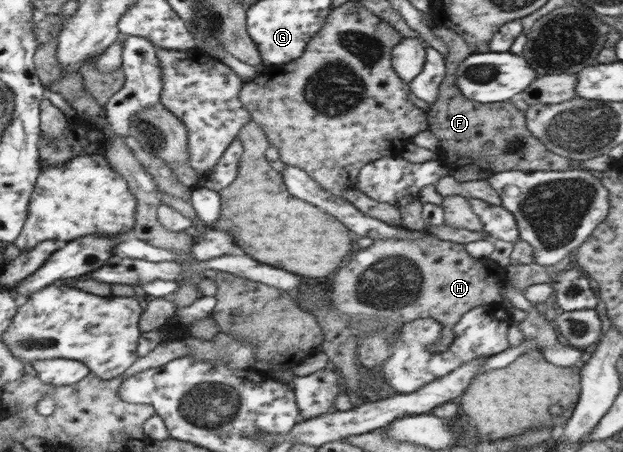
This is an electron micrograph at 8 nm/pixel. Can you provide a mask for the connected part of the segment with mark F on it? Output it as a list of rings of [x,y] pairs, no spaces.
[[[434,25],[432,32],[433,35],[439,37],[450,51],[449,57],[445,59],[447,67],[445,79],[440,85],[436,102],[431,104],[431,108],[428,111],[428,130],[439,139],[440,148],[445,153],[445,163],[448,167],[460,168],[465,165],[478,165],[485,170],[492,170],[493,173],[505,171],[566,171],[571,169],[569,159],[547,152],[542,141],[535,138],[532,132],[529,132],[524,112],[515,107],[513,103],[504,101],[503,103],[483,104],[468,100],[463,96],[454,84],[454,74],[463,63],[463,60],[473,54],[471,52],[472,49],[459,34],[449,28]]]

